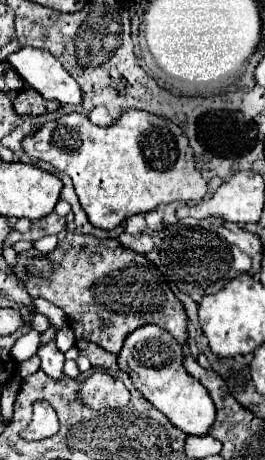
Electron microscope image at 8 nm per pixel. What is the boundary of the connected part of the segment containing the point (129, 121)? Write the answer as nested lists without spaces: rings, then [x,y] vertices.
[[[126,111],[108,127],[94,125],[82,113],[62,115],[28,135],[22,147],[32,159],[46,161],[72,177],[80,205],[98,229],[112,231],[126,217],[148,213],[158,205],[200,201],[208,191],[182,129],[148,111]]]

